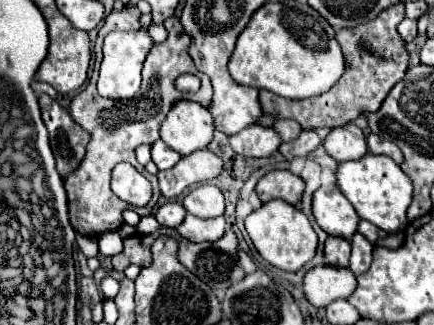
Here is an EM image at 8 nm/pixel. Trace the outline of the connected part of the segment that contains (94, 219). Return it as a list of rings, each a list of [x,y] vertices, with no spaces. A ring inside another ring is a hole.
[[[169,17],[165,21],[165,27],[169,31],[169,37],[165,43],[157,43],[149,51],[147,61],[145,61],[145,69],[143,69],[143,83],[141,83],[139,93],[133,99],[129,99],[125,103],[101,99],[101,95],[95,89],[95,83],[89,83],[85,87],[85,91],[77,93],[71,101],[71,107],[69,107],[71,117],[91,133],[91,141],[87,145],[87,155],[85,155],[81,167],[65,179],[65,189],[69,195],[69,219],[71,219],[71,225],[75,227],[75,231],[79,231],[83,235],[97,237],[105,231],[113,231],[113,229],[119,229],[123,225],[121,213],[125,209],[129,209],[131,205],[123,203],[109,187],[111,171],[121,161],[129,161],[133,167],[151,181],[153,196],[147,207],[133,207],[139,215],[151,213],[151,209],[155,207],[159,195],[161,195],[158,179],[156,175],[149,175],[145,167],[137,163],[135,147],[141,143],[155,143],[159,139],[159,125],[175,101],[191,99],[191,101],[201,103],[203,107],[211,105],[211,95],[213,95],[211,81],[205,73],[197,71],[197,67],[193,65],[193,59],[187,53],[191,39],[185,35],[177,17]],[[183,73],[197,75],[201,79],[201,89],[197,93],[181,93],[175,87],[175,79]]]

